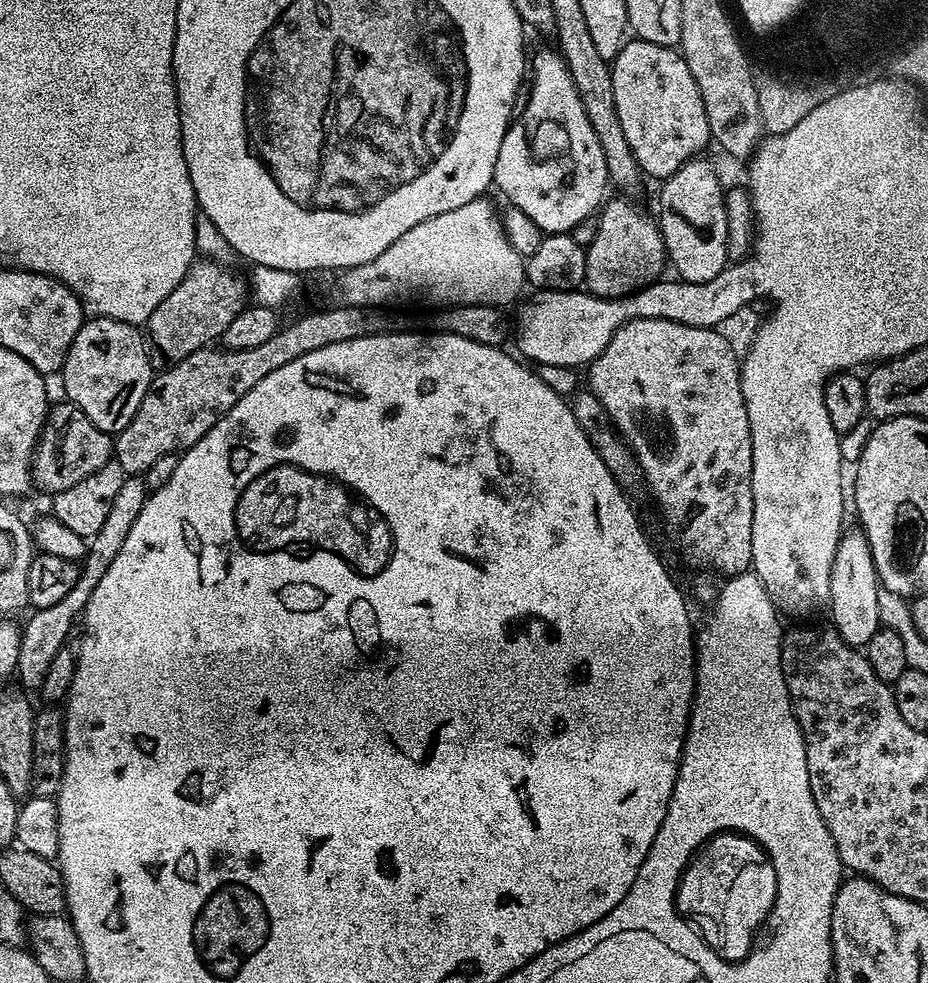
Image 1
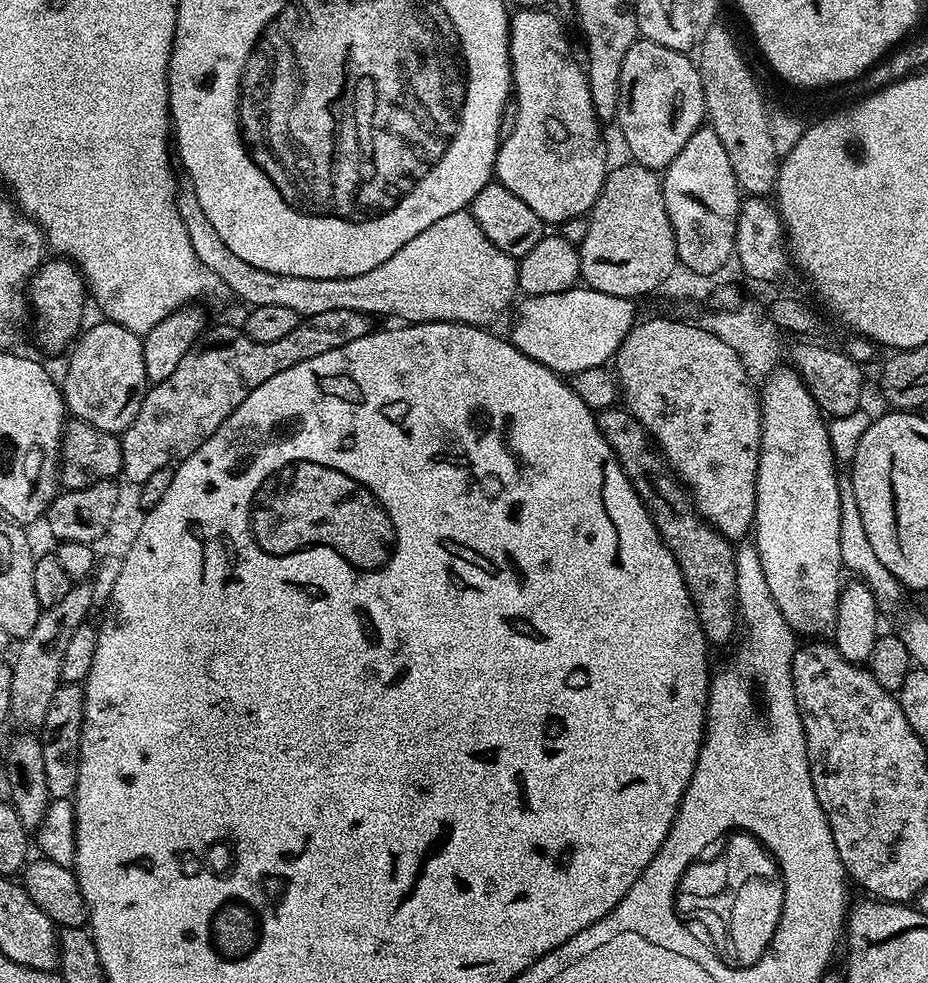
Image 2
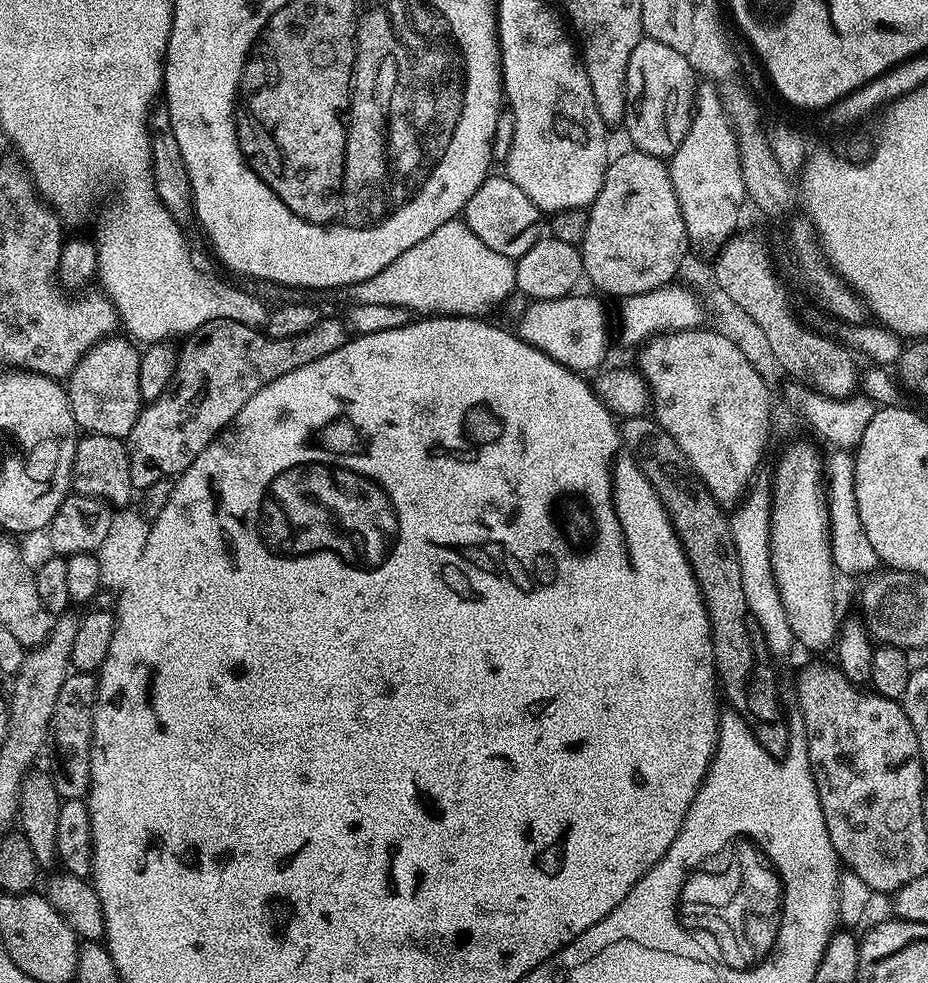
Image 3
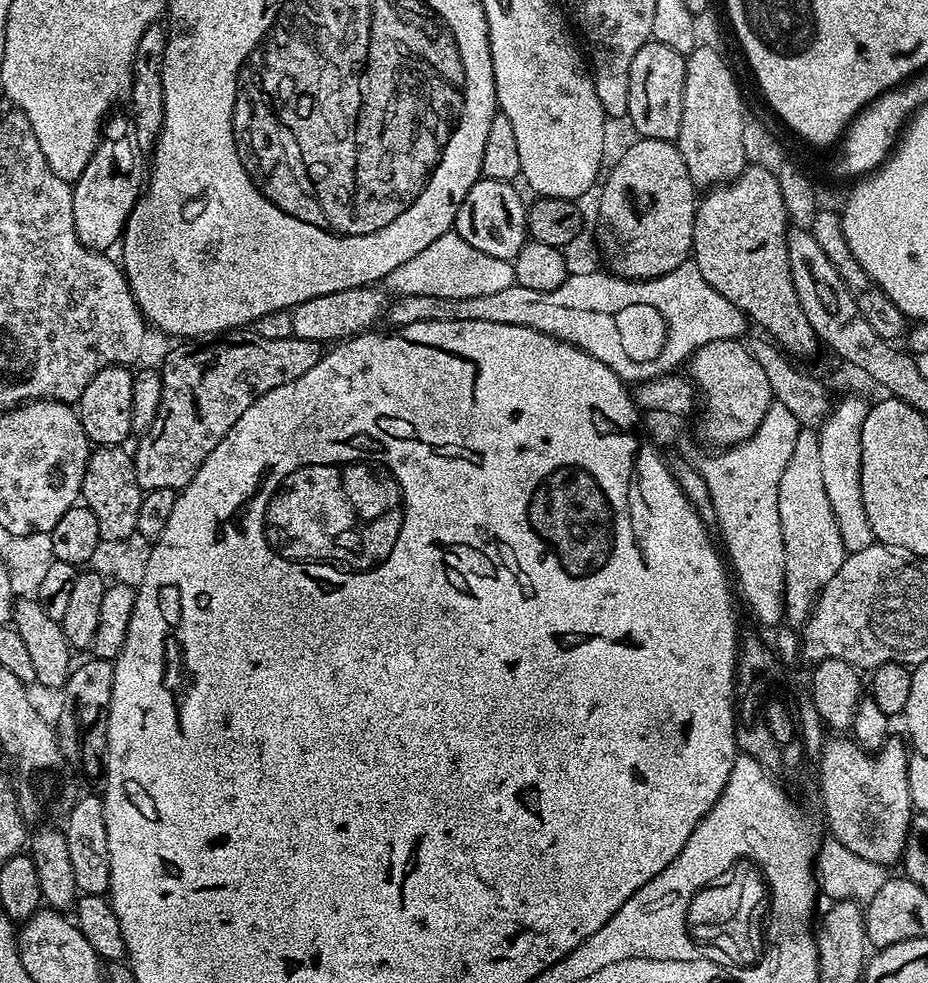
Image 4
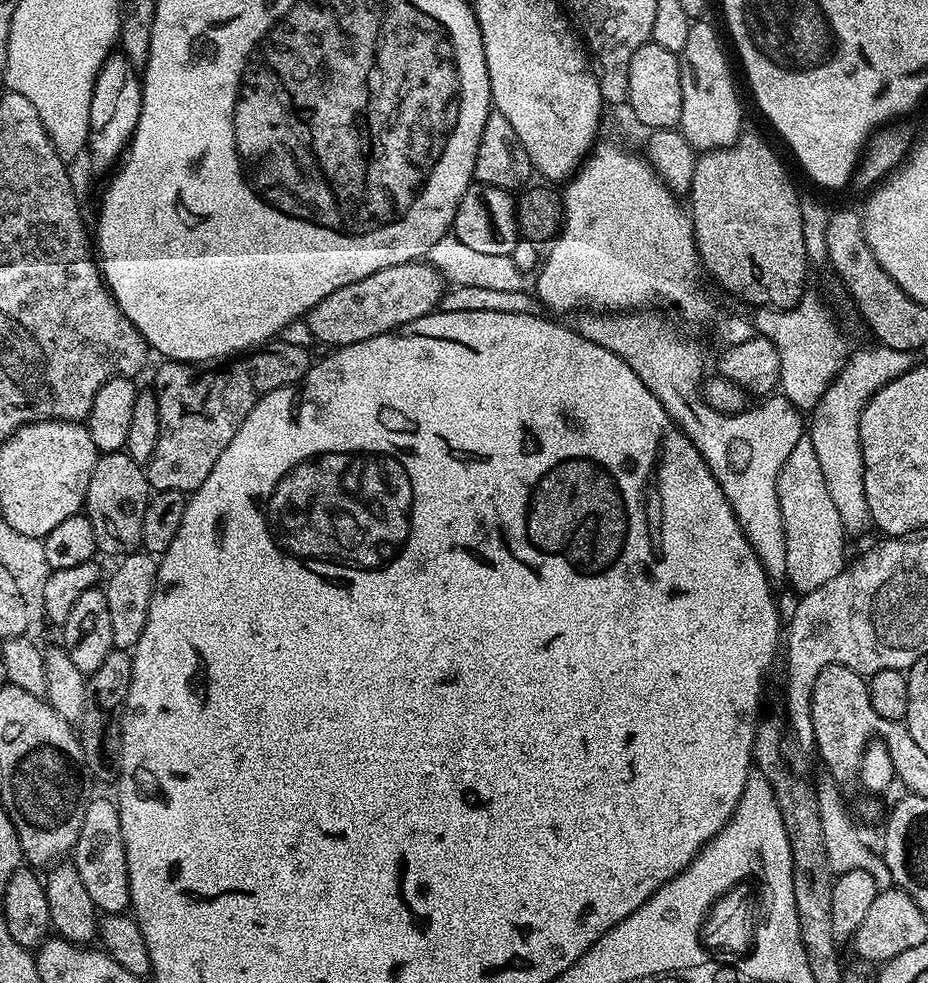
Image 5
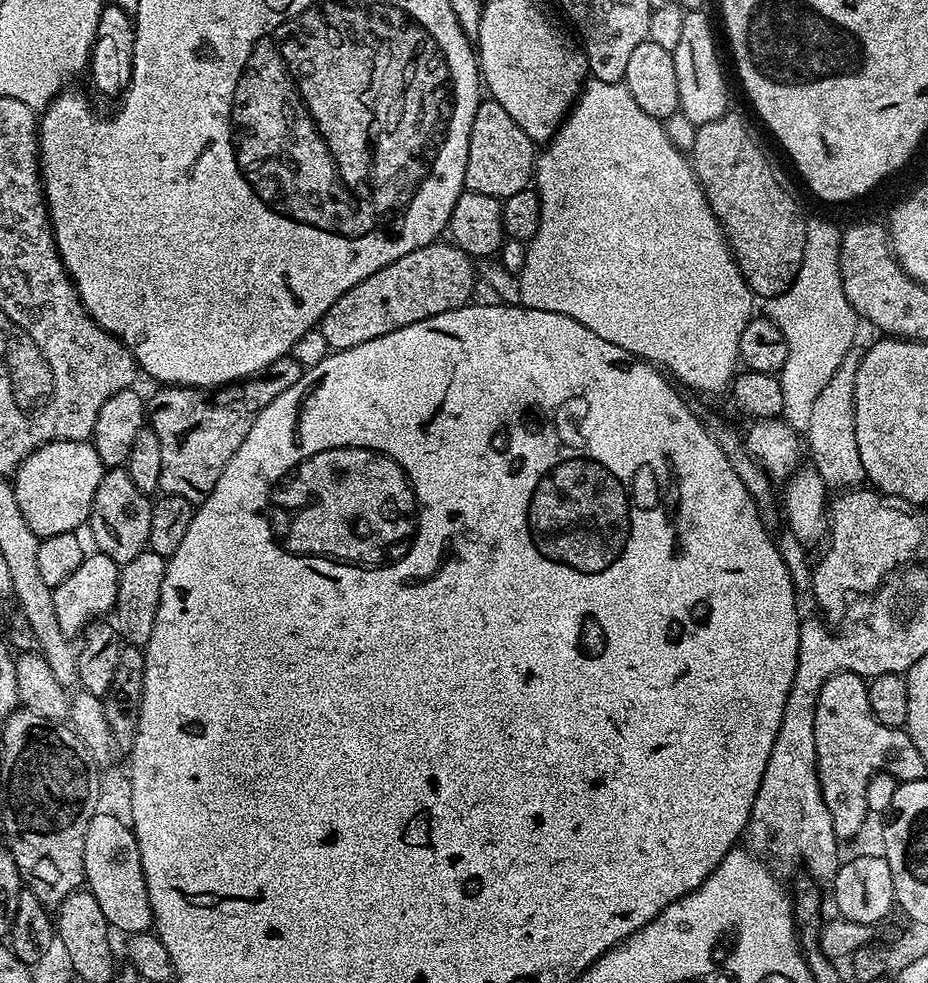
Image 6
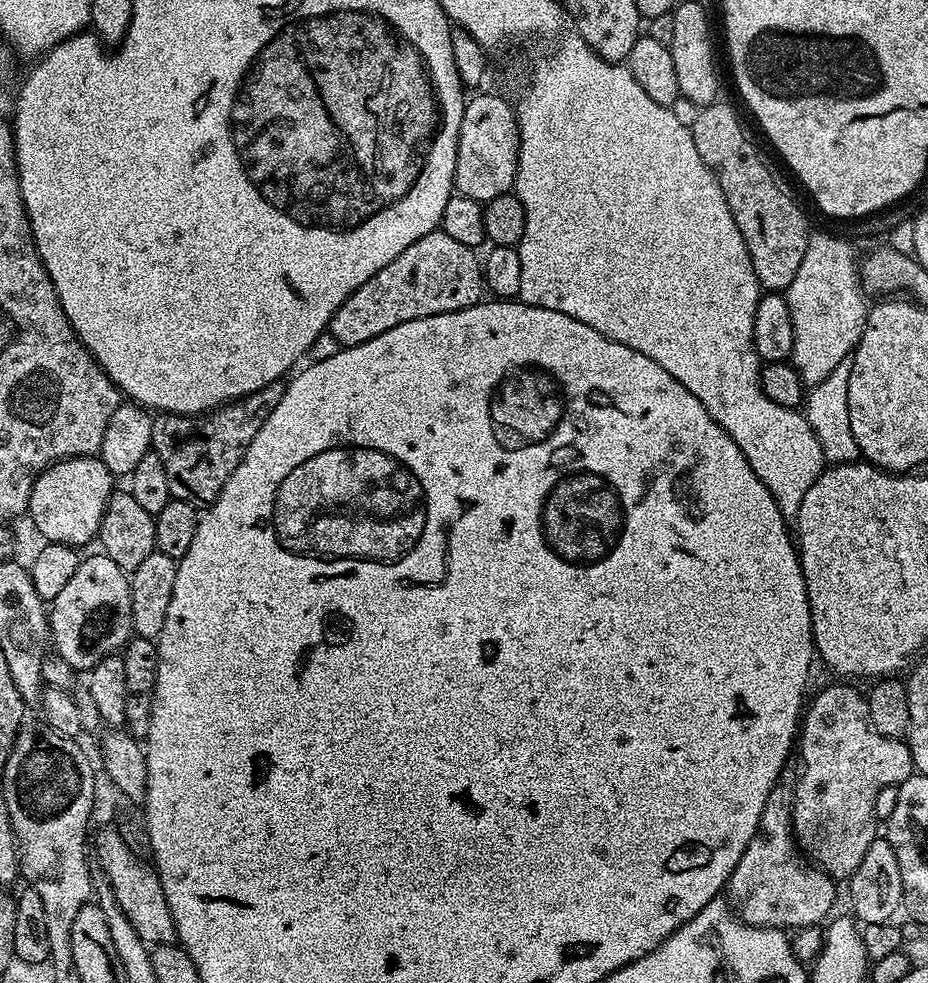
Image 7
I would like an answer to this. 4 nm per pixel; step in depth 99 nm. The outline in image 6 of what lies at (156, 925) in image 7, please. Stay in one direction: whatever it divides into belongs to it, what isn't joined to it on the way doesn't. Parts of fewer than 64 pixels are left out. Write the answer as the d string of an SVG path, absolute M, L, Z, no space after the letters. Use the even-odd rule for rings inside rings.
M95 812L86 826L86 846L82 846L82 866L84 867L84 884L87 891L94 894L102 915L106 917L109 929L117 933L135 934L147 932L153 927L150 894L146 890L146 874L142 874L142 858L138 854L138 842L129 824L118 821L113 815Z

